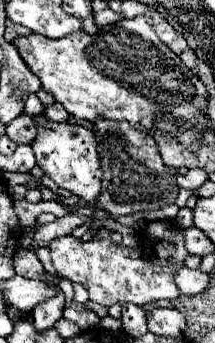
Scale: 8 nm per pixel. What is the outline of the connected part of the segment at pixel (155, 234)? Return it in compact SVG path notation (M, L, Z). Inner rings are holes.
M155 220L147 226L147 236L159 240L165 244L165 248L144 248L143 250L131 250L119 244L113 244L111 240L79 240L75 236L61 236L55 238L49 244L51 260L59 276L79 282L89 290L89 298L93 302L99 302L103 306L111 306L115 302L133 302L133 304L145 304L159 298L177 298L181 290L173 282L173 272L177 266L183 264L187 250L183 246L183 228L177 226L175 220Z

